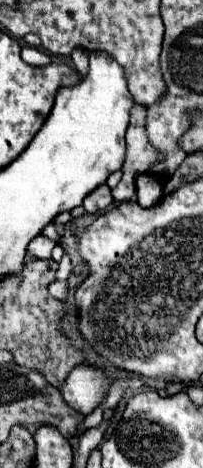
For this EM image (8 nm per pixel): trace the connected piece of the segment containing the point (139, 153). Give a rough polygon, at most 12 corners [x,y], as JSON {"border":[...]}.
{"border":[[133,105],[123,177],[115,201],[133,197],[135,179],[163,159],[147,139],[147,109]]}

